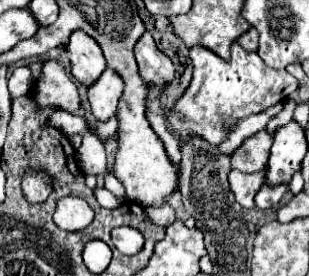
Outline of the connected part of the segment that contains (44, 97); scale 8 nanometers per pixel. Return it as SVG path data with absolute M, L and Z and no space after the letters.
M46 61L42 65L42 73L36 79L32 93L34 101L40 107L58 107L68 113L80 109L80 97L76 85L68 79L64 67L56 61Z

